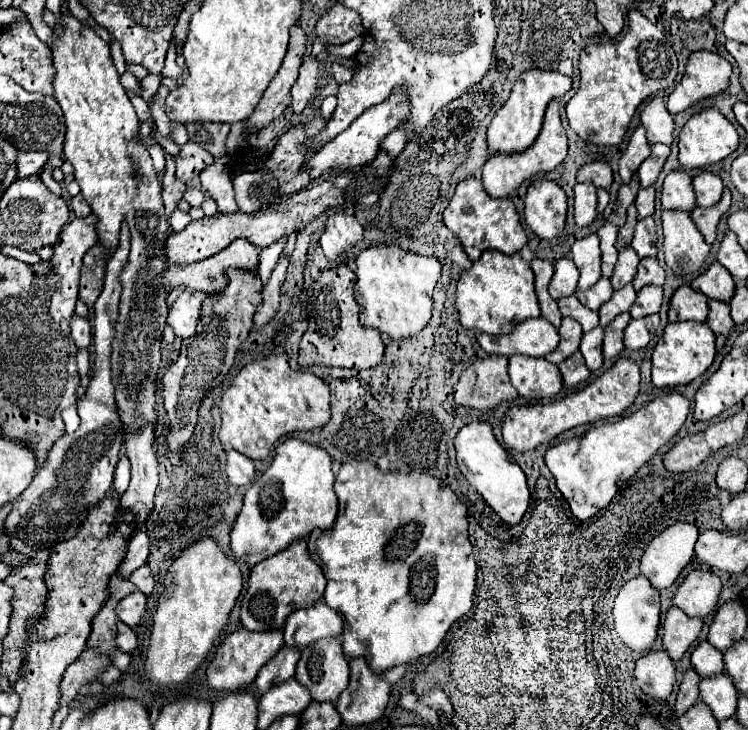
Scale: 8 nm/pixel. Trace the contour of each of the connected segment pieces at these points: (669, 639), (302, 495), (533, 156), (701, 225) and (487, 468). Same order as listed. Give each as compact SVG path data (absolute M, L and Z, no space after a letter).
M671 607L665 615L663 623L663 643L665 651L673 661L679 661L689 645L699 637L703 627L703 619L695 619L685 615L679 607Z
M295 437L285 439L275 449L275 457L267 471L253 481L243 497L243 507L231 531L231 549L235 559L253 567L285 549L295 539L305 539L315 527L331 527L337 517L333 481L335 475L331 471L331 457L327 451Z
M553 99L545 111L545 121L535 143L519 155L491 155L483 165L483 185L491 197L509 197L525 179L553 171L567 155L567 133L559 117L559 99Z
M725 187L723 197L719 199L719 203L715 203L715 207L695 207L691 211L691 219L695 221L697 229L703 233L703 237L709 245L715 241L717 223L719 223L721 215L729 209L729 205L731 205L731 191Z
M473 421L461 427L455 437L455 451L457 451L457 465L465 475L465 479L471 483L471 487L475 487L485 497L491 509L505 523L511 523L511 525L519 523L531 499L527 489L527 479L521 467L509 455L509 451L499 445L499 441L491 431L491 425L487 421Z

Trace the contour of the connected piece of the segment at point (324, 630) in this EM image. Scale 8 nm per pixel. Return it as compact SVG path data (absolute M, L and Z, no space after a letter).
M323 599L313 603L311 607L303 607L293 611L283 627L285 633L285 645L305 649L317 639L341 635L343 631L343 619L337 611L327 607Z

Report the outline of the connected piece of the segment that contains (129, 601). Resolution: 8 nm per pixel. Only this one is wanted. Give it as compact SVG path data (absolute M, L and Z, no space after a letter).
M133 591L131 595L123 597L117 605L117 617L129 627L141 623L143 611L145 611L145 595L141 591Z

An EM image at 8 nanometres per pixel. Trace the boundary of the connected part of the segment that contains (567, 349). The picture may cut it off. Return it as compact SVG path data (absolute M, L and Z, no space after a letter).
M565 317L561 327L559 327L559 335L561 335L561 341L559 341L557 349L551 351L551 355L545 355L545 359L551 361L551 363L561 363L563 359L567 359L571 353L577 351L581 335L583 335L583 329L579 327L579 323L575 319L567 319Z

